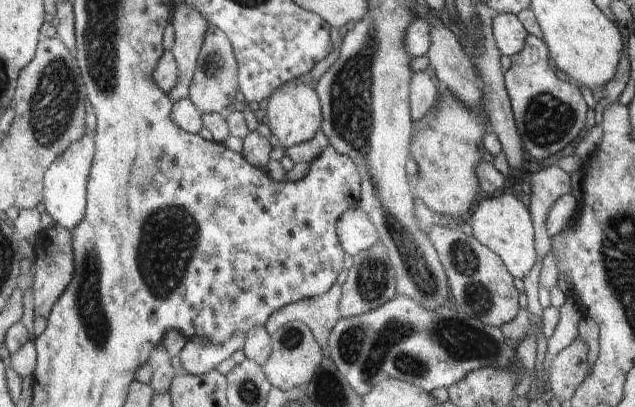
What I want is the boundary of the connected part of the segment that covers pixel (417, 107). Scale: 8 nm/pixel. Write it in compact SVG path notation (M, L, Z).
M428 68L424 72L418 71L412 74L410 82L410 108L412 122L418 122L426 116L427 112L432 109L434 98L436 98L436 80L435 72Z

